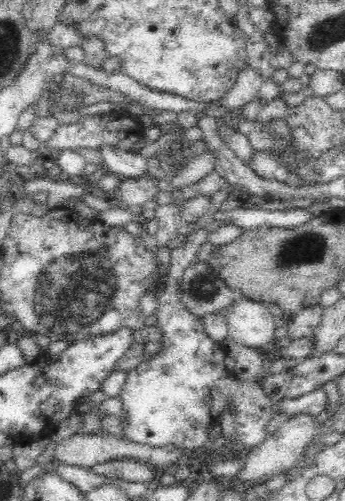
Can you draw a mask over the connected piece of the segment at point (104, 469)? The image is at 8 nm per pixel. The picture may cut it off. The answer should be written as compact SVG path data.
M112 459L93 465L91 472L107 479L119 479L132 483L150 483L154 485L154 475L145 463L133 459Z

